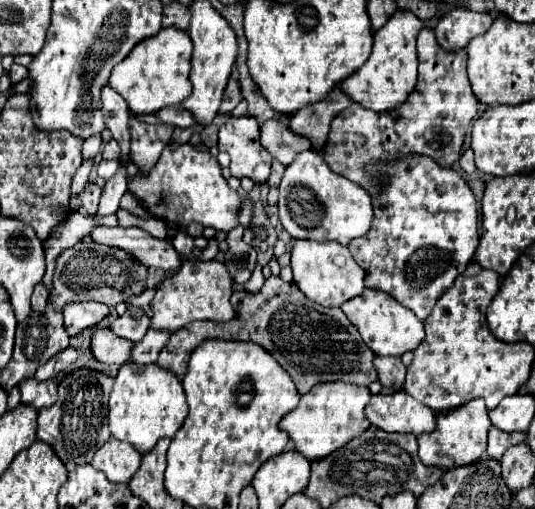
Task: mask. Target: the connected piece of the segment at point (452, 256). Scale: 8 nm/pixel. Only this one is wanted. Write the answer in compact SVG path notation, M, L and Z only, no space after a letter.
M413 153L413 155L405 155L403 159L389 159L389 161L369 161L365 165L367 173L377 181L379 185L379 193L373 195L373 207L375 207L375 217L373 217L373 223L371 223L371 229L363 235L363 237L357 237L353 239L347 247L353 255L353 259L365 269L365 287L371 287L371 289L377 289L377 291L385 291L389 295L393 295L403 307L411 309L415 315L419 315L419 319L425 319L429 315L429 311L433 309L435 301L453 285L455 277L459 273L465 271L465 267L471 263L475 251L477 251L477 243L479 243L479 219L477 219L477 203L475 203L475 195L471 191L471 187L467 185L465 177L455 171L453 167L443 167L439 165L435 159L427 157L427 155L419 155L419 153Z

